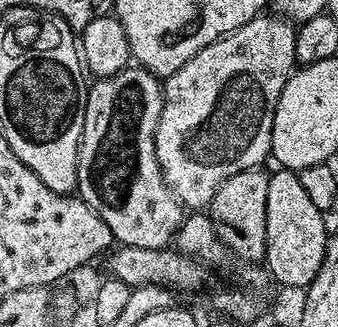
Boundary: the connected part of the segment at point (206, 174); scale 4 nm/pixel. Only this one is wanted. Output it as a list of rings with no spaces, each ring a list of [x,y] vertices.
[[[257,16],[242,28],[238,28],[233,34],[227,34],[225,38],[219,38],[214,44],[202,48],[202,52],[198,52],[189,62],[182,64],[182,68],[178,68],[178,72],[174,72],[170,77],[163,79],[164,103],[162,104],[162,116],[158,120],[158,128],[156,129],[156,155],[158,156],[158,164],[160,165],[162,176],[172,190],[173,196],[179,200],[181,207],[191,208],[196,212],[203,211],[211,203],[214,192],[218,192],[218,188],[226,180],[230,180],[230,176],[238,176],[238,172],[246,172],[247,170],[263,167],[265,165],[263,162],[269,161],[272,152],[274,112],[278,108],[278,100],[282,96],[282,88],[287,84],[288,79],[292,77],[298,66],[296,53],[294,52],[297,27],[289,22],[287,18],[279,16],[264,17]]]

